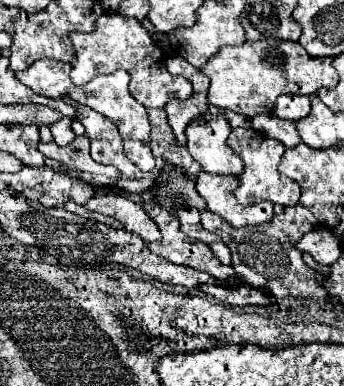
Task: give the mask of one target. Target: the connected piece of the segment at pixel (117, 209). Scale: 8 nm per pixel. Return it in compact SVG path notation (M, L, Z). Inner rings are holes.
M96 193L86 203L86 207L90 211L98 211L102 215L118 219L124 225L126 231L136 233L144 241L160 241L162 239L162 233L160 233L158 225L148 217L148 213L142 209L142 205L130 201L130 199L122 197L122 195Z

